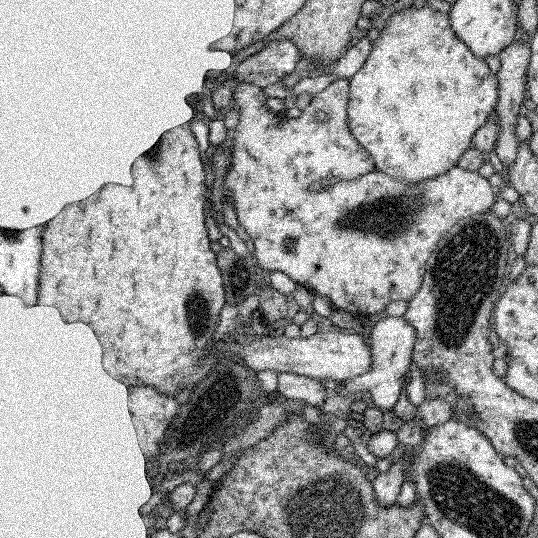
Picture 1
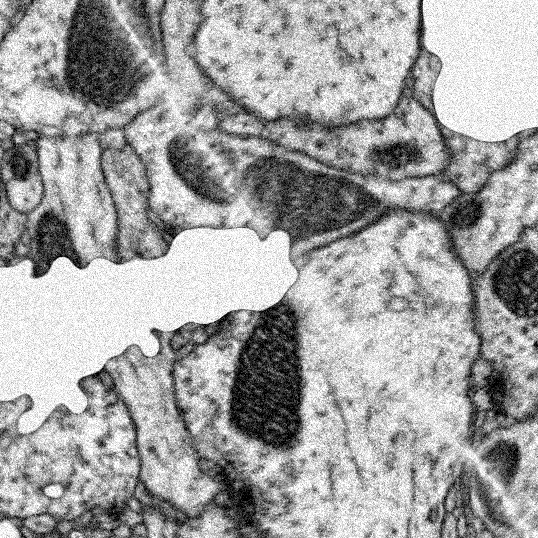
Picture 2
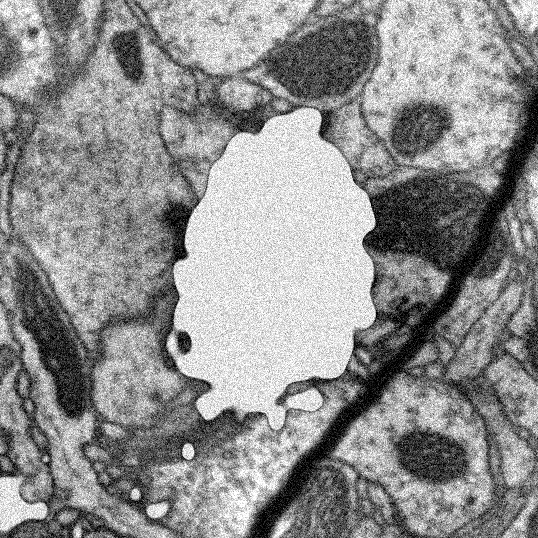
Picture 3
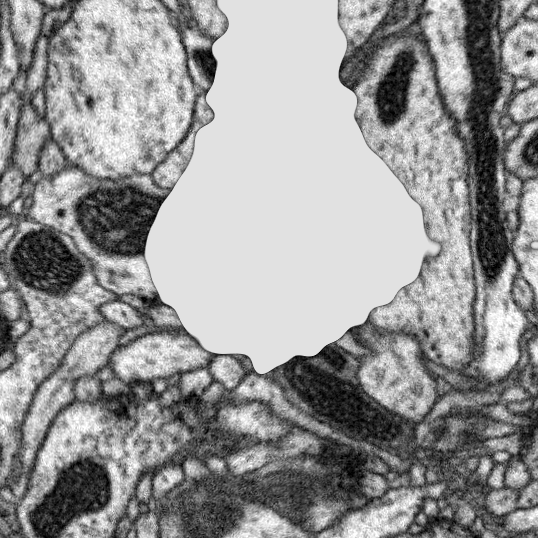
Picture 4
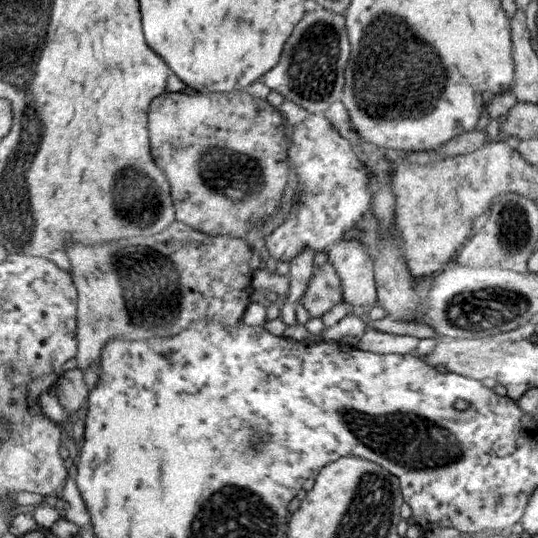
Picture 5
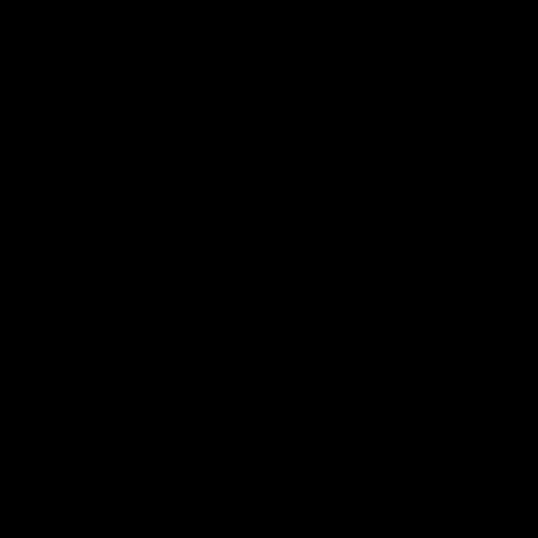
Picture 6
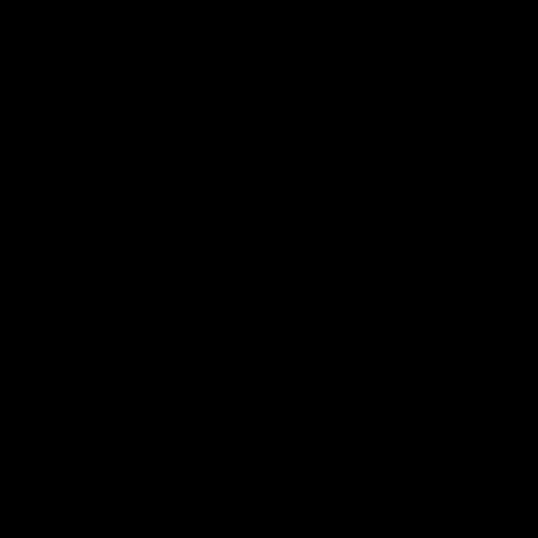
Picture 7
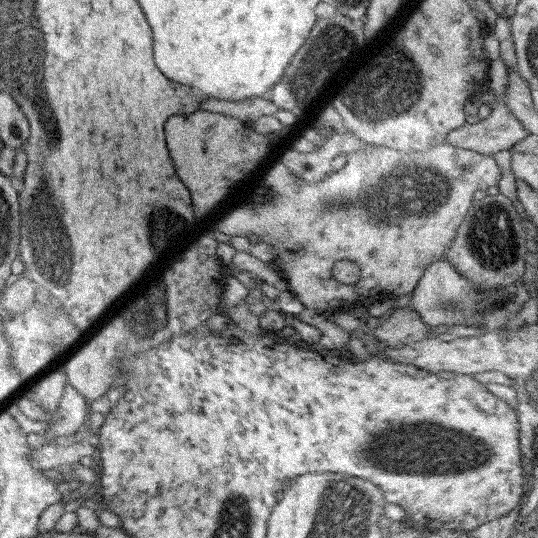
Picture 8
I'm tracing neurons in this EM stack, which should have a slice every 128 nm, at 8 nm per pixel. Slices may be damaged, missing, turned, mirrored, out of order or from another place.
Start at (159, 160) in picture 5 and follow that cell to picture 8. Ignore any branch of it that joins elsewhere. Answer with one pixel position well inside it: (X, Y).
(394, 215)

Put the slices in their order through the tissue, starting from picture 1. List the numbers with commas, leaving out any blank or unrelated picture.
1, 4, 3, 8, 5, 2

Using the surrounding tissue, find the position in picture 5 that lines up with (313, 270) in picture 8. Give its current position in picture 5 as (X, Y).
(319, 272)

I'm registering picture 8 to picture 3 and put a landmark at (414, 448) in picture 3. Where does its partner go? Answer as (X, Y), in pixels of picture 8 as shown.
(439, 452)

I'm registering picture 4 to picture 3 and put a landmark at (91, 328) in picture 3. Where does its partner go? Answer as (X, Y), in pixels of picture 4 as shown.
(446, 315)

